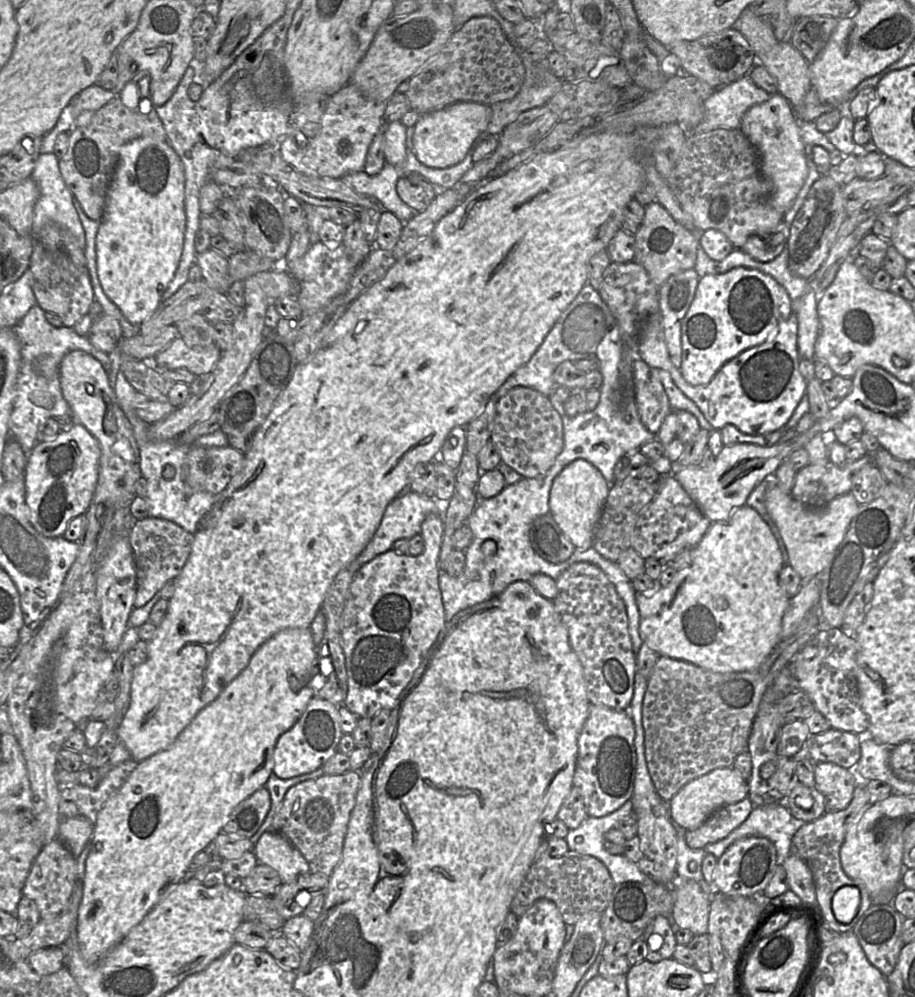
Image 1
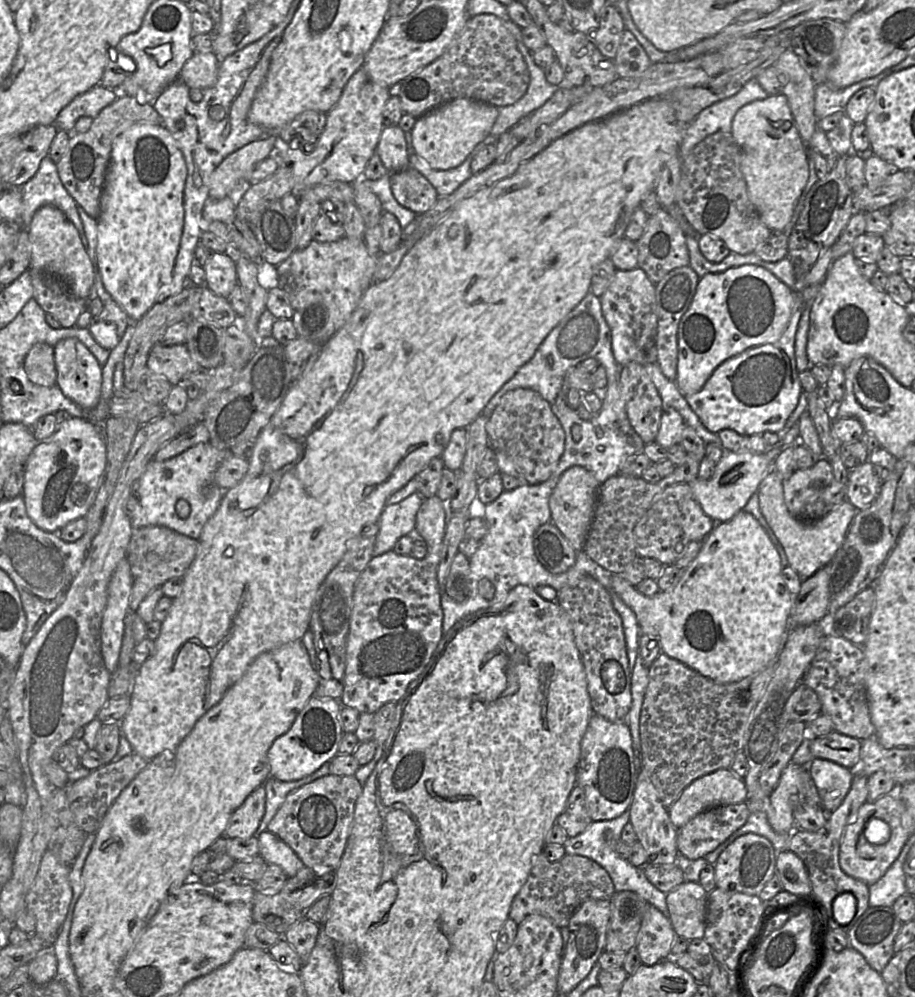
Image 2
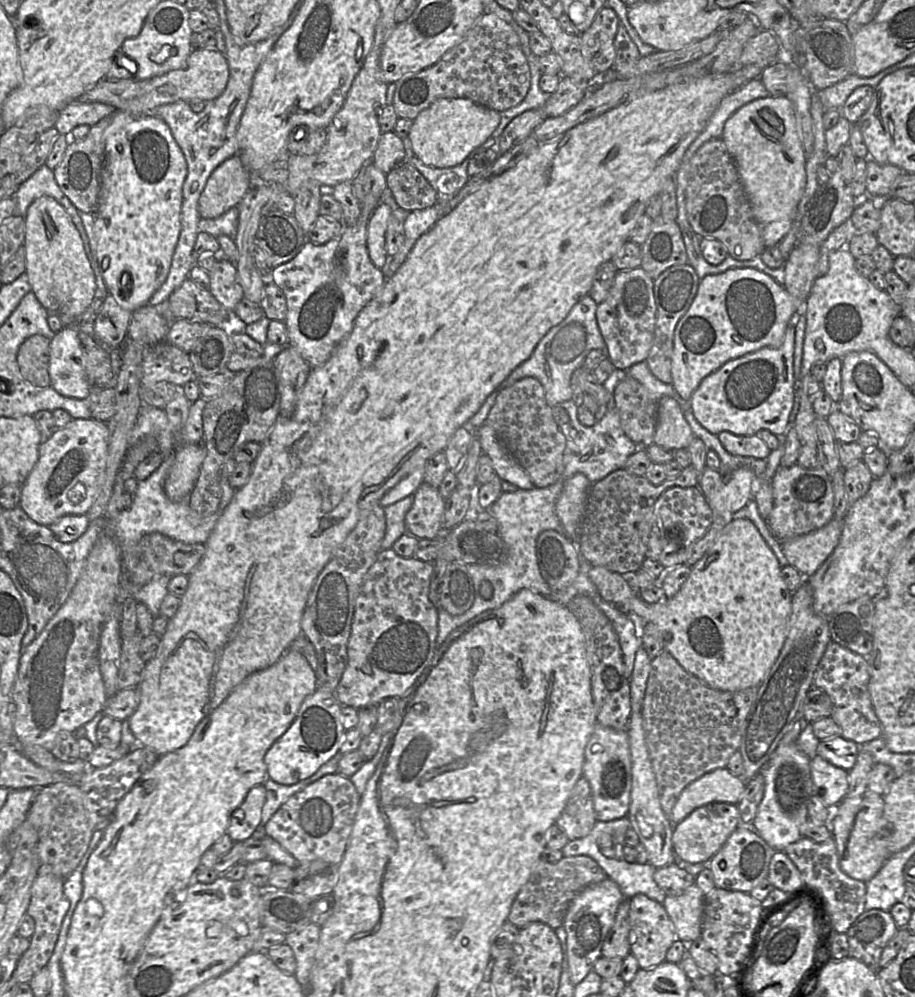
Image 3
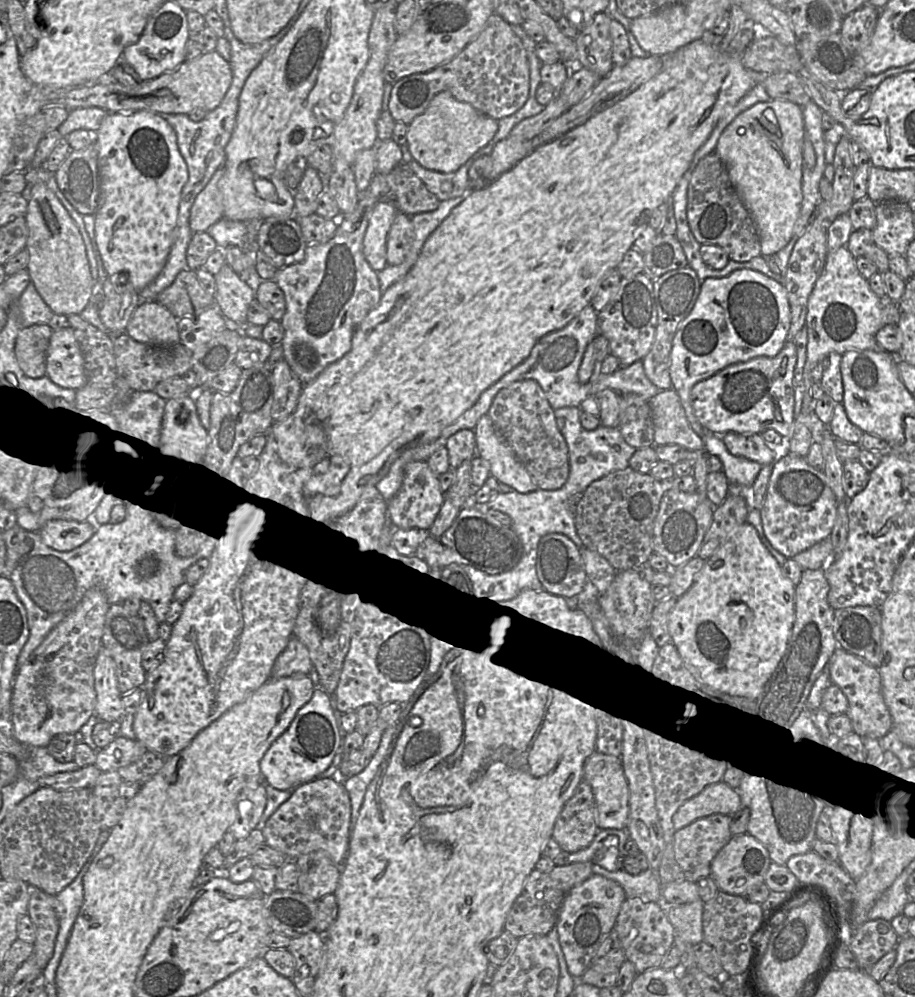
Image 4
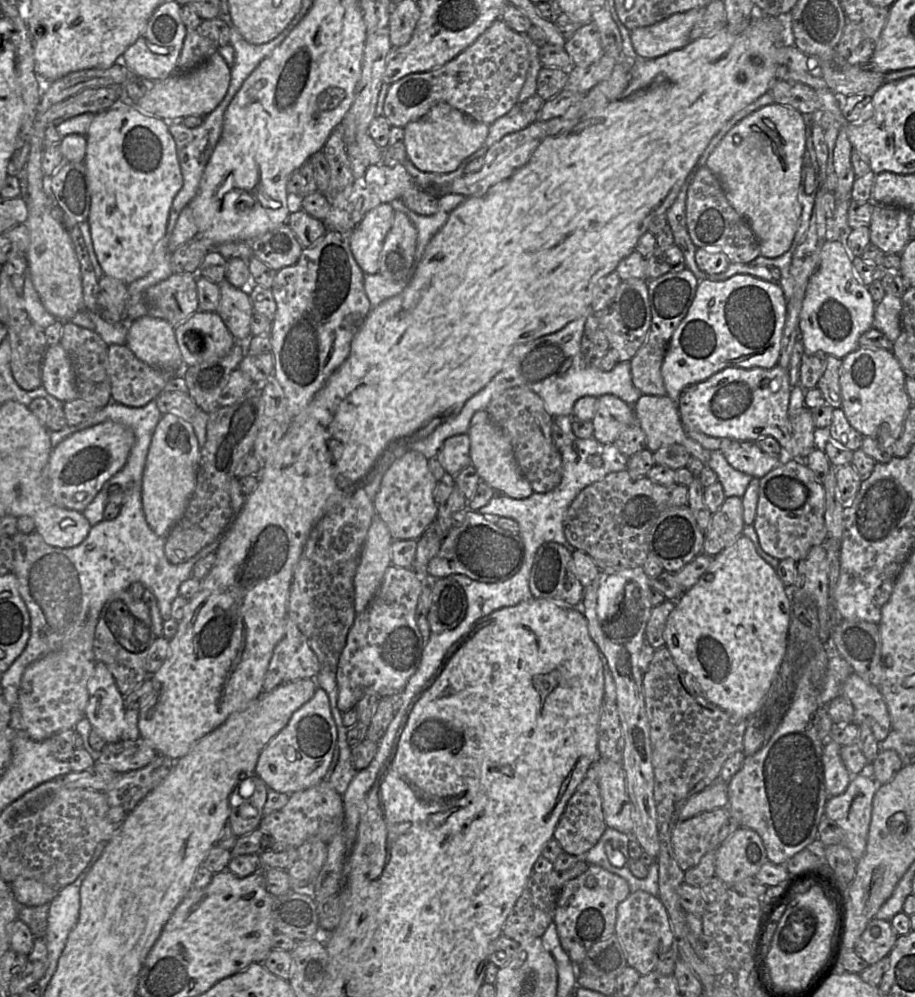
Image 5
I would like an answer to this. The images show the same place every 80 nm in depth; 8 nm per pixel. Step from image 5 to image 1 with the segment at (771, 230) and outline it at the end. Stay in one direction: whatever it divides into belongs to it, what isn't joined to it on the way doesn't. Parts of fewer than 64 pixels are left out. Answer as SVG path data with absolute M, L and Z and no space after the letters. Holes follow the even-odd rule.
M773 94L766 102L754 105L745 112L740 130L759 154L760 172L771 183L772 205L786 213L808 175L805 146L793 108L781 94Z

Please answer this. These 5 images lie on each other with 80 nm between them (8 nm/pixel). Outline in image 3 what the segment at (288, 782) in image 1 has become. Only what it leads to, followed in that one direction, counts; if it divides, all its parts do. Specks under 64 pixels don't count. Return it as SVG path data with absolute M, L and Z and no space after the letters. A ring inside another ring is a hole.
M314 774L293 785L279 784L272 779L268 778L264 782L264 786L267 790L267 798L262 810L262 819L258 825L256 831L253 833L252 838L265 837L265 826L275 812L285 803L288 799L303 790L305 787L314 782Z

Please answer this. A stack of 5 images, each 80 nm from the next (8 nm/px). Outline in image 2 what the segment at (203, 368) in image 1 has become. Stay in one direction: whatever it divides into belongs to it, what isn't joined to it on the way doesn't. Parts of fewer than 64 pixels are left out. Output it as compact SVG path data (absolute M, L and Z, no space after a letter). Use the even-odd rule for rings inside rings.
M157 343L150 351L147 368L155 374L162 375L174 386L184 384L184 378L201 370L191 358L185 344L163 345Z

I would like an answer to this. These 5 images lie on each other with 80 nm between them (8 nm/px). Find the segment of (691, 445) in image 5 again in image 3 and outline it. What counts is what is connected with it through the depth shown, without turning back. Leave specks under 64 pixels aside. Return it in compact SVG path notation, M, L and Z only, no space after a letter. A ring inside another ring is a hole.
M669 396L660 398L657 415L654 443L664 448L687 449L695 435L678 401Z

